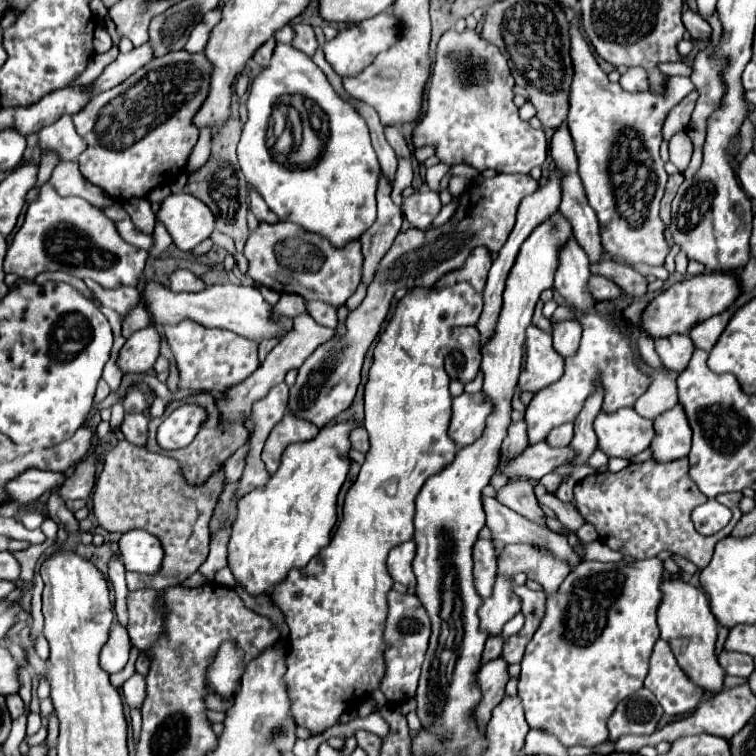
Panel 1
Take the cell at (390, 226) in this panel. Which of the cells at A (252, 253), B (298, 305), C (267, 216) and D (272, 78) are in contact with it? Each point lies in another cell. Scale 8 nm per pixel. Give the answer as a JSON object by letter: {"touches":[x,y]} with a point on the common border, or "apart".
{"A":{"touches":[362,261]},"B":"apart","C":"apart","D":{"touches":[375,207]}}

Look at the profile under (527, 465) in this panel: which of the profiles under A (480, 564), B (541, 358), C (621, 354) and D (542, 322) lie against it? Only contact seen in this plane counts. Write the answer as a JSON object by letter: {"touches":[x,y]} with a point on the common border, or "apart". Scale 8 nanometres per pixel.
{"A":"apart","B":"apart","C":{"touches":[536,442]},"D":"apart"}

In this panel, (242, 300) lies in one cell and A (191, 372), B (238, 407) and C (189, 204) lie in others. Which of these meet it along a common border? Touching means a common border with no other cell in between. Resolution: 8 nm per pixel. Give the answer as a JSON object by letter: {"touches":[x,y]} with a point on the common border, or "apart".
{"A":{"touches":[212,327]},"B":{"touches":[289,330]},"C":"apart"}

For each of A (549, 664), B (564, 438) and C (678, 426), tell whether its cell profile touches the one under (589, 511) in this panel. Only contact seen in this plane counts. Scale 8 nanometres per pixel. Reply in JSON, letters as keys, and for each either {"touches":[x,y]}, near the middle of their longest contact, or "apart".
{"A":{"touches":[646,558]},"B":"apart","C":{"touches":[669,460]}}

